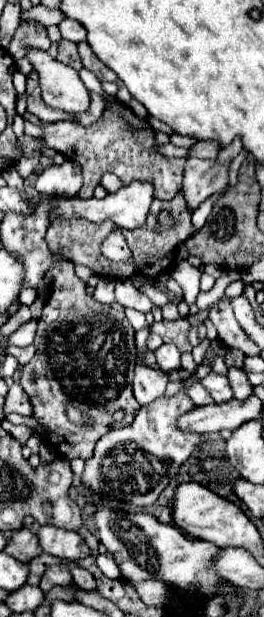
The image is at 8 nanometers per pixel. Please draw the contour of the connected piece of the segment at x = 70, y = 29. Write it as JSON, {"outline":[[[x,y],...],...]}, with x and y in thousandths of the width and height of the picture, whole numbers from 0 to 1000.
{"outline":[[[239,31],[239,34],[223,37],[223,47],[231,47],[231,60],[254,63],[254,66],[299,70],[299,66],[330,63],[330,50],[322,50],[314,41],[299,41],[299,34],[284,34],[284,31]]]}

